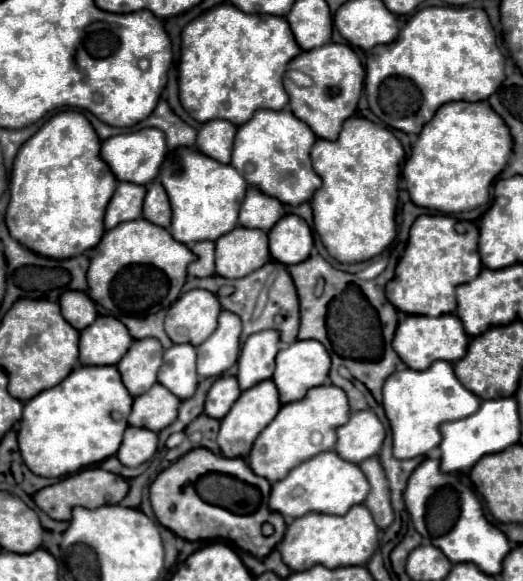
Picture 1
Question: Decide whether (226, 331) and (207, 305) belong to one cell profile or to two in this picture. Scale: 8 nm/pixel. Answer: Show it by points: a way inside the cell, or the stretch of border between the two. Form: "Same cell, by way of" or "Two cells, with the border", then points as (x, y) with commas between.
Two cells, with the border (196, 346), (204, 343), (214, 333), (218, 326), (218, 317), (223, 310)

